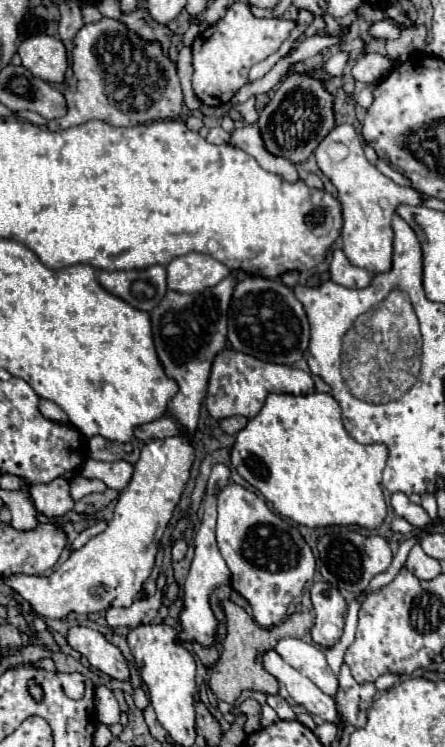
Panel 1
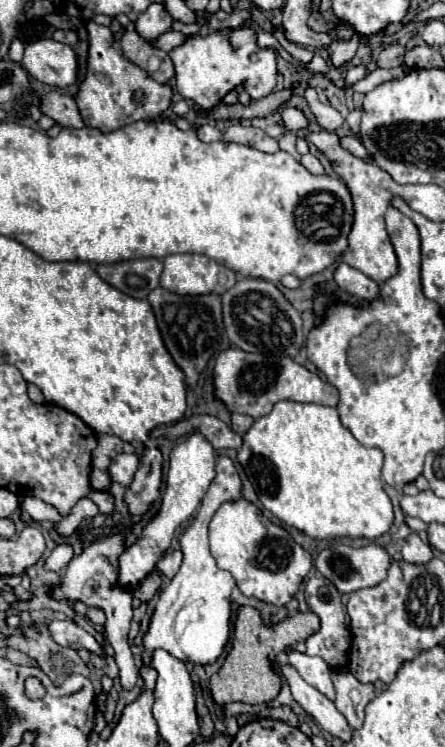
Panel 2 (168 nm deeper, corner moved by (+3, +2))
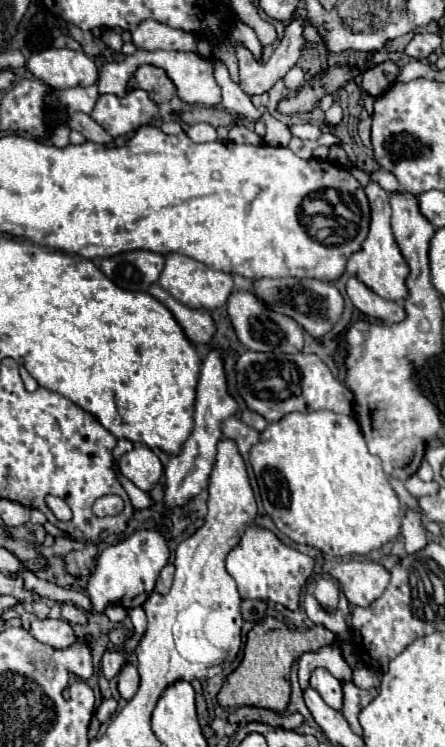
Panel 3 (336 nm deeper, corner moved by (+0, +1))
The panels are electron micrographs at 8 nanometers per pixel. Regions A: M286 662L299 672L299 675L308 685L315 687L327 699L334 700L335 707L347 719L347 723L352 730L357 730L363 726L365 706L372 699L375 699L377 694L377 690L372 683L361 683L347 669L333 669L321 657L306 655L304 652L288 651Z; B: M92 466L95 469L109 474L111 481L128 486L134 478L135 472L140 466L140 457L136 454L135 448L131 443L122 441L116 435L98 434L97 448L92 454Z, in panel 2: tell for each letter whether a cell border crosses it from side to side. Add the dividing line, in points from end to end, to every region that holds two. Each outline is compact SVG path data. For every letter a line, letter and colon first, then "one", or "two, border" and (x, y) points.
A: two, border (333, 669), (331, 672), (331, 682), (335, 691), (334, 700)
B: two, border (135, 454), (121, 452), (107, 467), (108, 473)

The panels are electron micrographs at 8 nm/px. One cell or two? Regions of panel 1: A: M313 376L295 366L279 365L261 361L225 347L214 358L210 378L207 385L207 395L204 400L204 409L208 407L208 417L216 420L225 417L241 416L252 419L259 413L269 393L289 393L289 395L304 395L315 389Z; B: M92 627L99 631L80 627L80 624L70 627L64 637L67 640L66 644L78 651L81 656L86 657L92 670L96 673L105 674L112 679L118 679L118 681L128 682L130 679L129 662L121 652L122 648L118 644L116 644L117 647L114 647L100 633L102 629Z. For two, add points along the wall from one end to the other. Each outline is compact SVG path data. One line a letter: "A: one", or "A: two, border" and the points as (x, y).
A: one
B: one

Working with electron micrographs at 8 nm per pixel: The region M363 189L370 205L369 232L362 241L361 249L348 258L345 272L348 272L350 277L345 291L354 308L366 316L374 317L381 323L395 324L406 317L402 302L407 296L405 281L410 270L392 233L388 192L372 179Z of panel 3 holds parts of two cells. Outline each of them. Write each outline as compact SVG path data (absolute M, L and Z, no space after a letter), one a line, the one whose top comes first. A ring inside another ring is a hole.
M372 179L363 189L370 205L369 232L366 239L362 241L361 249L352 253L348 258L345 272L358 278L360 282L366 284L370 290L376 292L381 298L403 302L407 296L405 281L410 270L408 263L406 263L400 249L398 249L398 244L392 233L391 206L388 192Z
M355 276L348 278L345 287L346 294L354 308L368 317L374 317L378 322L395 324L406 317L401 301L395 302L381 298Z

